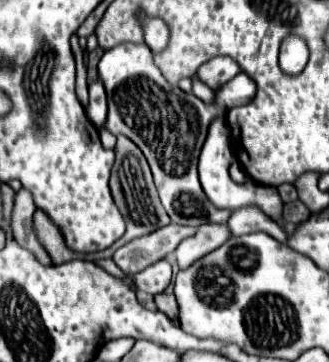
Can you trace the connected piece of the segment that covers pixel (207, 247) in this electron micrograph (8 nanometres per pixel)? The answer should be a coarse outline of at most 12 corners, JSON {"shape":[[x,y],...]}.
{"shape":[[199,225],[175,249],[179,267],[211,253],[229,237],[227,225]]}

